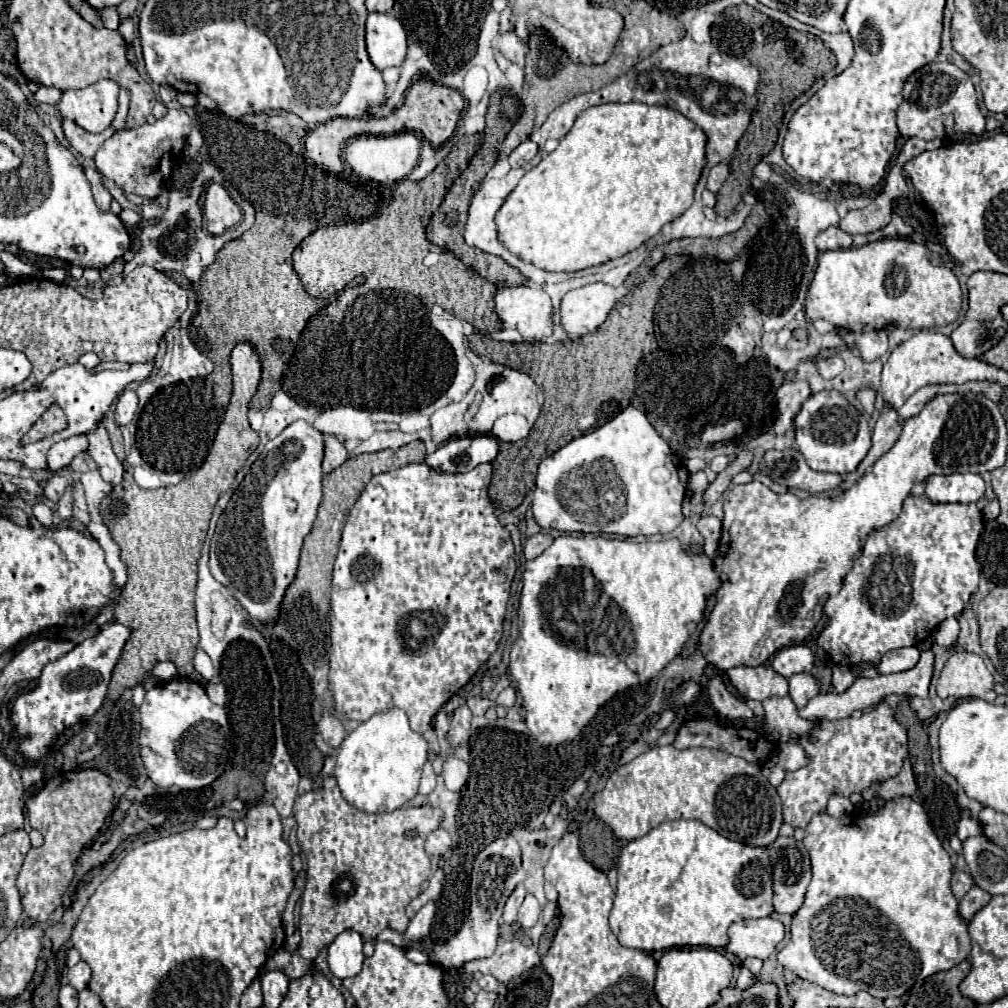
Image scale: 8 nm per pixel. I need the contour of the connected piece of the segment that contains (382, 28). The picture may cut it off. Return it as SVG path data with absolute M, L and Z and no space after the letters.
M373 12L365 26L367 54L377 70L389 66L401 66L407 50L407 36L401 22L395 16Z

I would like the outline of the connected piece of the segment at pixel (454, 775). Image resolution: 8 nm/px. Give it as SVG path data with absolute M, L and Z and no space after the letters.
M443 750L441 754L443 754L443 760L445 760L443 762L443 780L445 780L449 790L459 792L469 778L469 766L461 758L455 758L449 750Z

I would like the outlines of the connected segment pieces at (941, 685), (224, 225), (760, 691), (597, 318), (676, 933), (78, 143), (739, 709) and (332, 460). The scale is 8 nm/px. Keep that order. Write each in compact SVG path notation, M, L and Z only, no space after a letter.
M955 652L937 682L939 698L981 698L995 702L995 682L981 656L971 652Z
M211 182L205 188L203 206L205 206L203 218L205 218L207 232L213 236L223 234L225 230L237 226L243 220L241 208L231 200L231 196L227 194L227 190L221 184Z
M771 666L759 668L731 668L727 670L729 682L745 700L767 700L771 696L787 696L789 684L787 680L773 672Z
M591 282L569 290L561 300L561 324L569 336L595 332L617 304L615 288L603 282Z
M673 820L629 842L619 856L619 882L609 924L619 942L643 952L683 946L725 948L729 926L773 914L769 848L723 838L699 820Z
M67 118L63 120L63 132L65 132L65 138L69 140L69 144L71 144L79 154L83 154L83 156L87 156L87 158L93 158L95 152L97 152L97 148L99 148L107 138L111 138L111 136L115 134L113 128L107 128L107 130L101 132L101 134L91 134L91 132L79 128L73 120L67 120Z
M715 676L711 682L709 682L709 696L711 696L711 702L713 706L717 708L719 714L735 720L735 718L743 718L743 720L749 720L753 718L753 712L749 710L749 706L741 700L741 698L735 698L731 692L727 692L723 680L719 676Z
M325 434L325 458L323 458L323 472L329 474L333 472L337 466L341 466L345 460L349 458L349 452L345 450L345 446L335 438Z

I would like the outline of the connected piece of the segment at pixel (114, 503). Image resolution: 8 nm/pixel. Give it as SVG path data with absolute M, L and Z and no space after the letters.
M243 342L233 348L231 370L233 396L202 466L188 472L177 486L157 490L139 488L133 476L125 472L123 484L113 488L101 502L103 522L121 548L121 560L127 564L129 574L121 600L115 606L115 620L131 628L131 638L129 644L125 644L109 684L109 698L113 702L125 688L141 684L145 674L151 674L159 662L175 662L181 678L203 684L203 678L193 668L193 656L199 644L195 622L197 560L219 496L231 488L235 474L259 446L259 436L251 430L247 420L249 400L261 382L261 362L251 344Z

